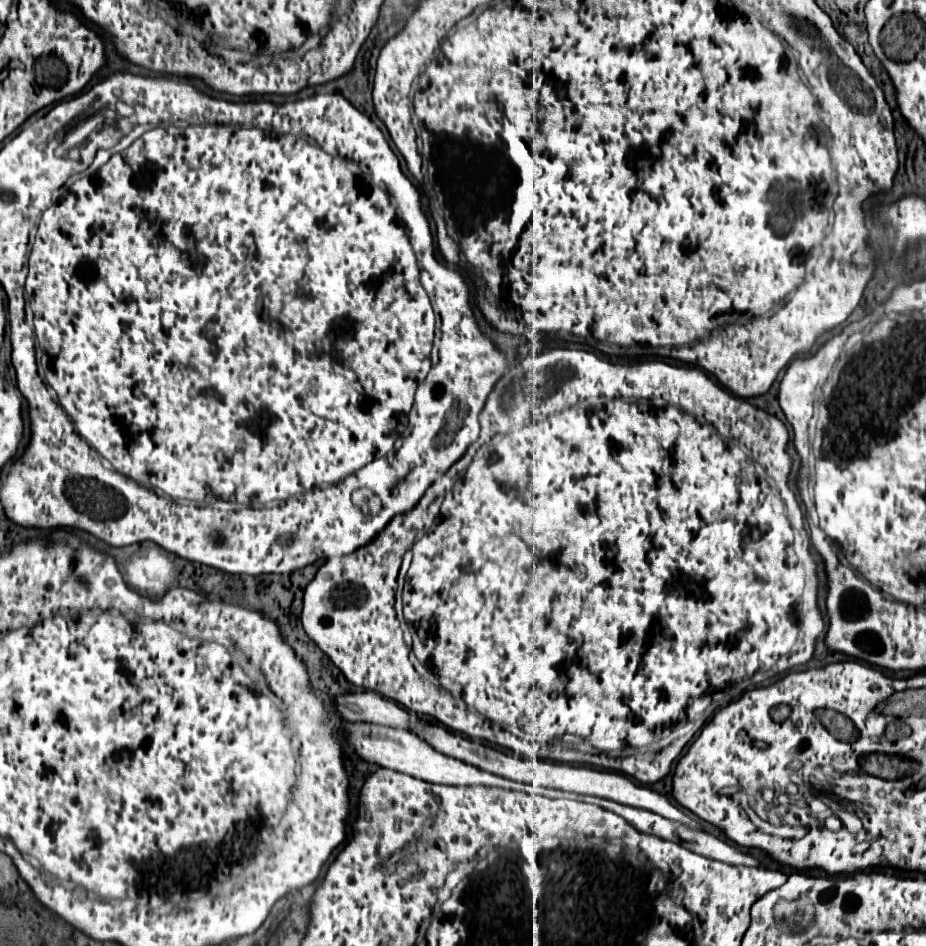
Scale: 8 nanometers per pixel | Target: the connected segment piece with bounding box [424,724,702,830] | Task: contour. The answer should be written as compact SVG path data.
M432 724L432 734L424 734L424 740L430 742L430 746L436 746L436 750L442 750L442 754L452 754L452 758L460 758L466 762L472 762L474 766L480 766L480 770L488 770L492 774L500 774L502 778L508 780L516 780L516 782L526 782L532 786L544 786L544 788L556 788L556 790L568 790L568 792L576 792L576 794L590 794L590 796L600 796L600 798L608 798L620 804L628 804L634 808L642 808L642 810L652 810L654 814L664 814L664 818L672 818L674 822L680 822L692 830L702 830L698 820L692 820L690 816L686 816L680 808L676 808L664 794L648 788L648 786L640 786L636 782L632 782L630 778L626 778L624 774L616 774L616 772L606 772L606 770L594 770L594 768L586 768L586 766L570 766L570 764L558 764L558 762L546 762L546 760L536 760L536 758L516 758L512 754L494 750L490 746L484 746L484 742L472 742L470 738L464 738L460 734L454 734L450 730L446 730L444 726L436 726Z

